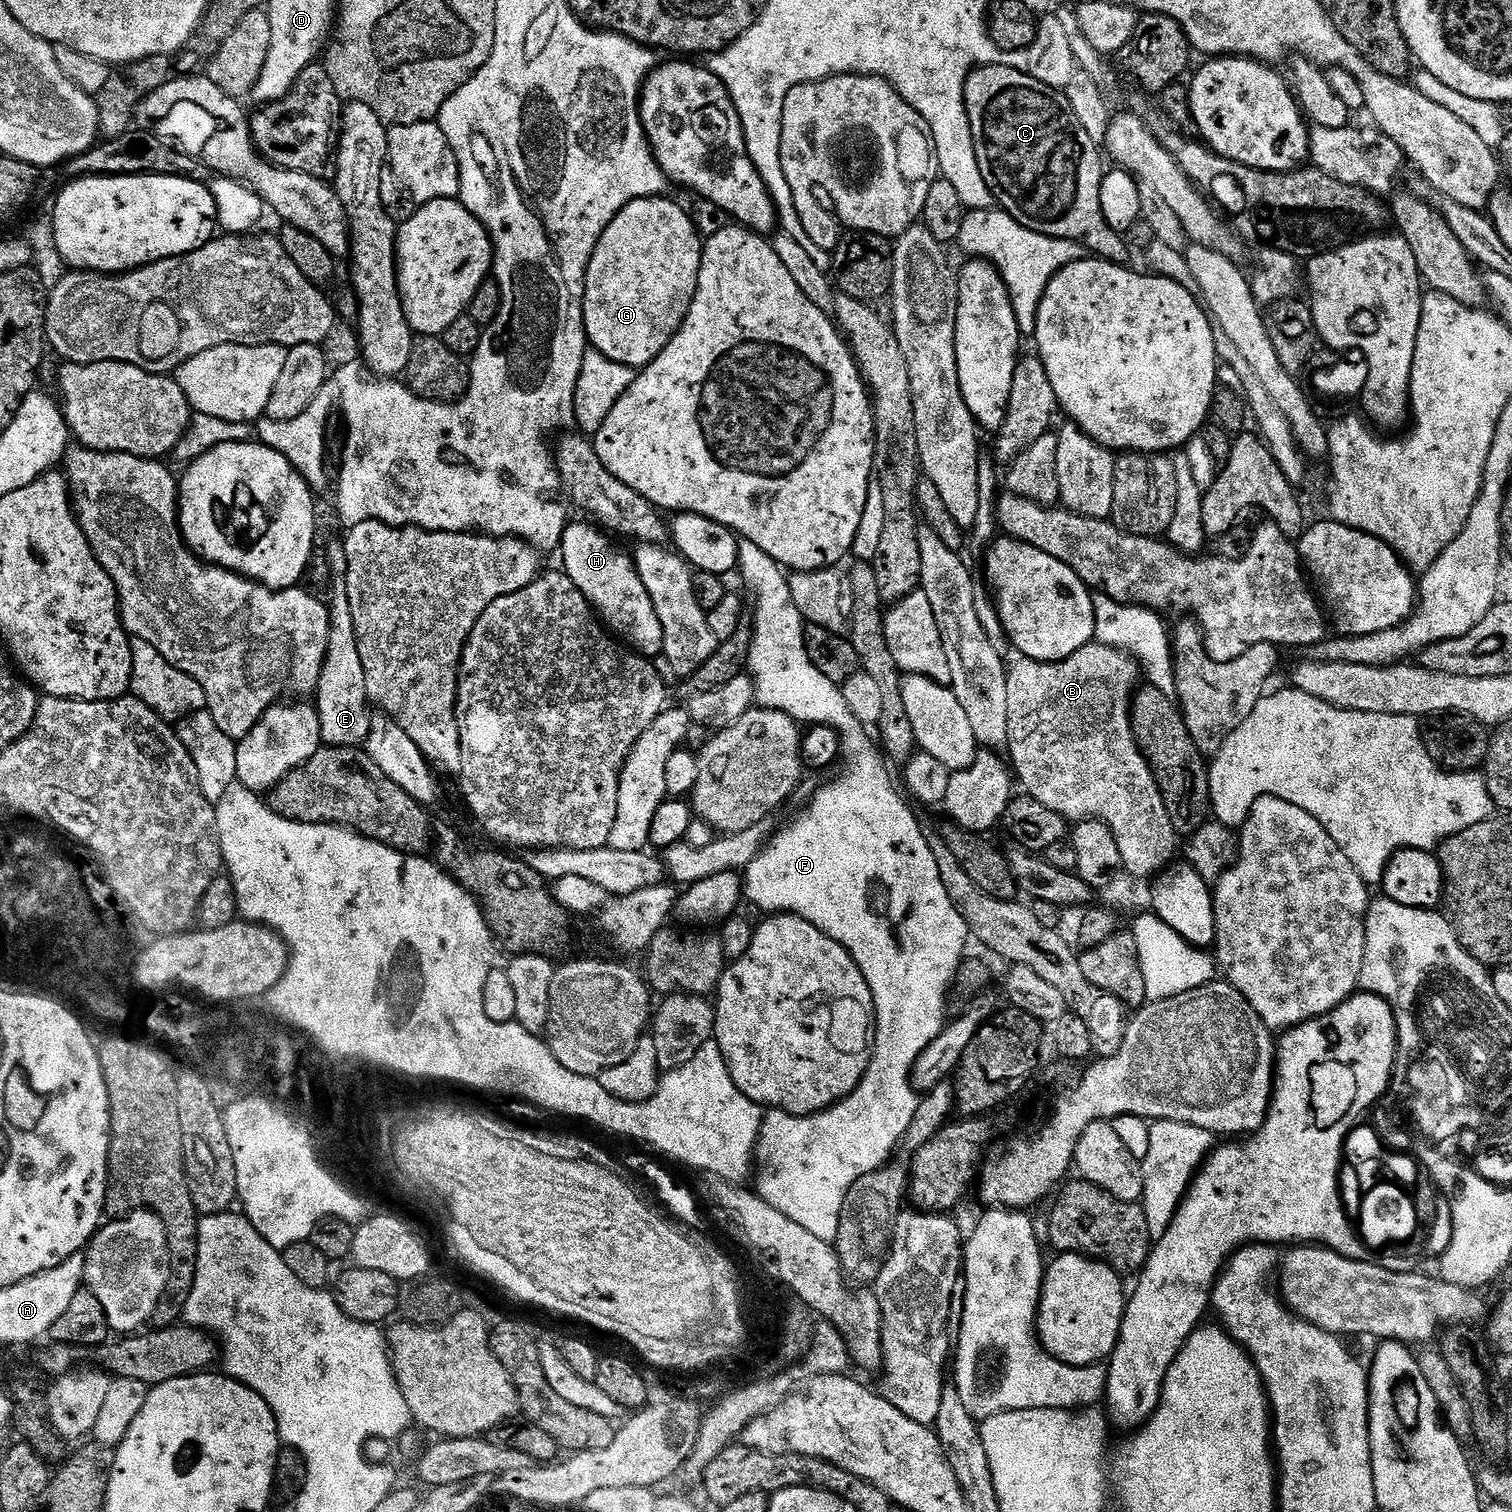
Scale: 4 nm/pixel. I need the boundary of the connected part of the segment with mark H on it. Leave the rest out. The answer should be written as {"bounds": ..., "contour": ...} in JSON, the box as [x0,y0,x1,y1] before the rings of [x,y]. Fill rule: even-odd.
{"bounds":[560,521,664,658],"contour":[[[576,521],[565,528],[560,547],[565,575],[582,590],[603,623],[617,637],[650,658],[655,657],[654,654],[661,655],[664,651],[664,627],[635,559],[618,546],[609,533],[598,528]]]}

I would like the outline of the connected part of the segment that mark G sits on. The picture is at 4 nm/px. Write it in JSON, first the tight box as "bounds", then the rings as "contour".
{"bounds":[584,198,702,370],"contour":[[[645,198],[643,200],[632,200],[616,217],[606,226],[606,230],[600,235],[600,241],[596,243],[594,254],[588,263],[588,273],[584,279],[584,328],[588,332],[588,343],[593,349],[601,352],[607,359],[612,359],[616,363],[627,364],[635,370],[643,369],[645,366],[660,357],[660,351],[676,331],[680,329],[685,316],[688,315],[688,307],[692,305],[692,300],[696,296],[696,287],[700,281],[700,254],[702,251],[702,236],[696,233],[696,228],[692,225],[692,220],[675,204],[672,200],[665,198]]]}

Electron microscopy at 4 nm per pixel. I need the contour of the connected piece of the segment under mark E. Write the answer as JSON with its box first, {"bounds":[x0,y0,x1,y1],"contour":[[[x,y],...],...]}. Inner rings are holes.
{"bounds":[316,543,374,747],"contour":[[[334,543],[326,554],[328,562],[327,588],[322,592],[323,599],[329,607],[332,626],[327,642],[327,658],[324,660],[323,673],[320,675],[316,691],[316,709],[321,721],[322,740],[329,747],[359,747],[363,745],[372,731],[374,719],[366,670],[362,665],[358,638],[353,629],[353,612],[348,592],[348,558],[343,543]],[[346,628],[346,630],[340,630]]]}

